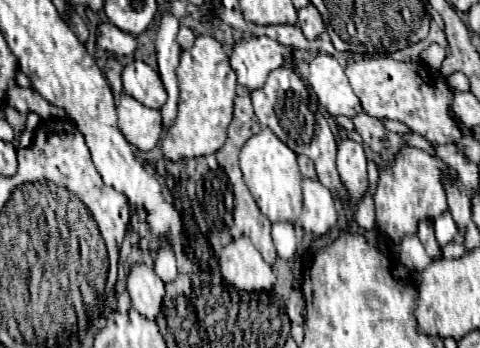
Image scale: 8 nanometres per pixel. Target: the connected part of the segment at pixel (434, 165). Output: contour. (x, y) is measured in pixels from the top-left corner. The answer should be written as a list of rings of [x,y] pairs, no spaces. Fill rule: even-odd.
[[[404,147],[392,161],[386,161],[380,169],[380,179],[374,191],[378,229],[394,243],[400,243],[406,235],[418,233],[418,223],[422,219],[436,219],[448,211],[446,187],[454,183],[456,175],[446,171],[446,163],[442,159],[436,159],[416,147]]]

